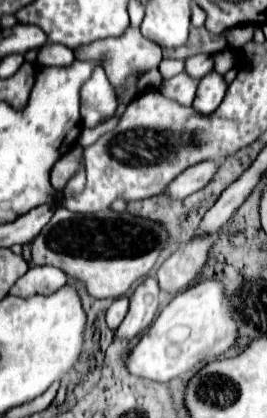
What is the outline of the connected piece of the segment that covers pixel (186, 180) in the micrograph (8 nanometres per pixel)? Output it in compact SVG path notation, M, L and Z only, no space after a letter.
M198 163L190 169L186 169L164 189L162 195L166 195L168 199L184 199L184 197L192 195L194 191L202 189L212 179L216 167L220 167L220 165L218 163Z

